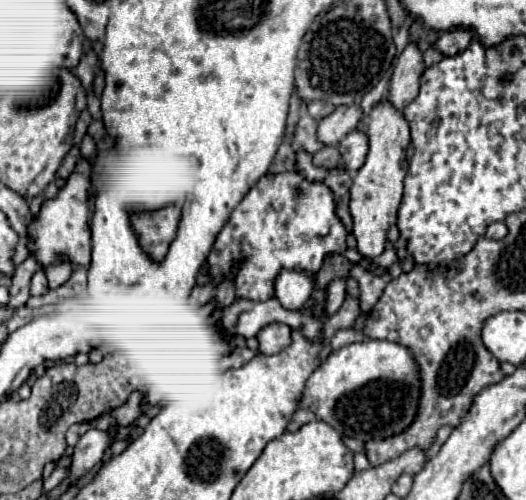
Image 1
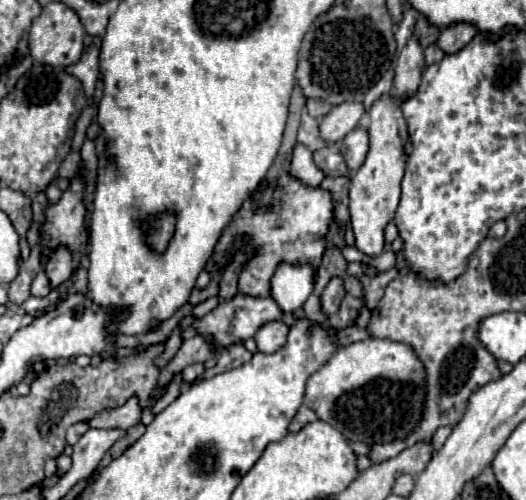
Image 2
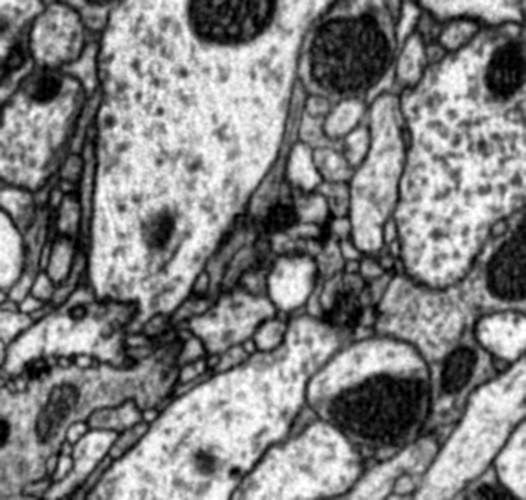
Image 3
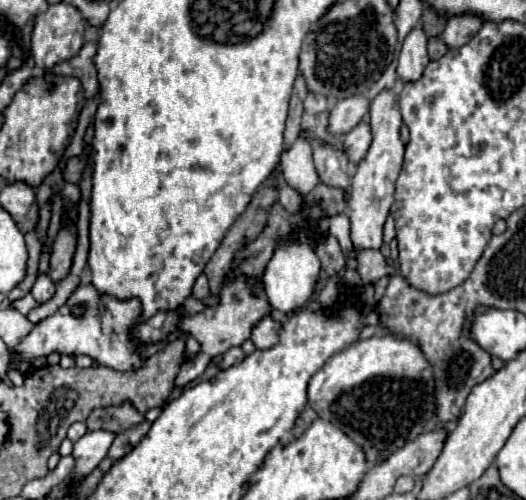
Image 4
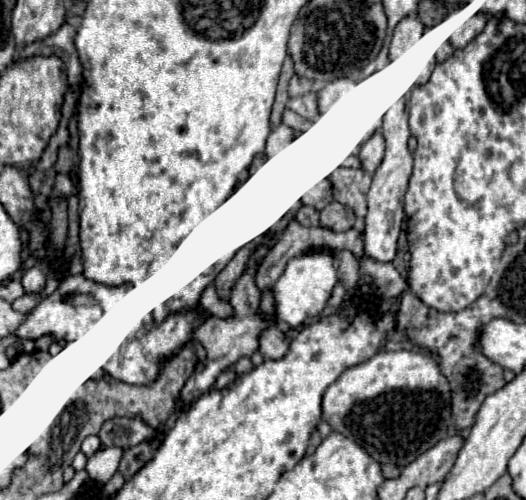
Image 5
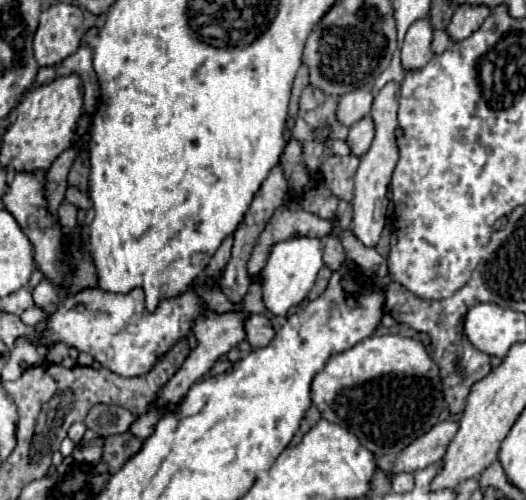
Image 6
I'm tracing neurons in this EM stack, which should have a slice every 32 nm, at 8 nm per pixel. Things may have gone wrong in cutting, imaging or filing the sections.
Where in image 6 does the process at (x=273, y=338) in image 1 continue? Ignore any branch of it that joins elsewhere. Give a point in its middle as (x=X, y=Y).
(x=260, y=333)

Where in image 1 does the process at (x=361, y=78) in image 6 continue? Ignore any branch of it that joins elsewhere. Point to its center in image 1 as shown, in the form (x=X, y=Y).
(x=345, y=53)

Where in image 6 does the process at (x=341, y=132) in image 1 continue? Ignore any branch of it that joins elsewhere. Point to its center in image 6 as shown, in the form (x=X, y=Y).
(x=353, y=108)

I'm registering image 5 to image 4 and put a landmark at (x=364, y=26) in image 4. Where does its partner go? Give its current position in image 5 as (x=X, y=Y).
(x=351, y=12)

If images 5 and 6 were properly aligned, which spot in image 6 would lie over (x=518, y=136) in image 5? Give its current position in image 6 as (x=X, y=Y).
(x=512, y=130)

